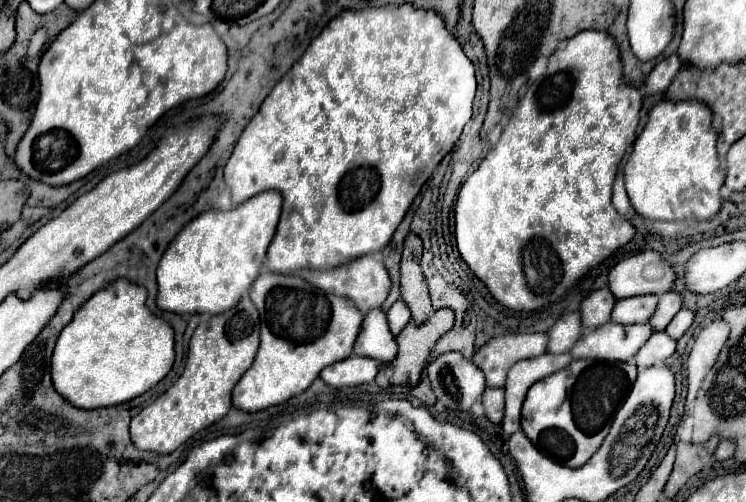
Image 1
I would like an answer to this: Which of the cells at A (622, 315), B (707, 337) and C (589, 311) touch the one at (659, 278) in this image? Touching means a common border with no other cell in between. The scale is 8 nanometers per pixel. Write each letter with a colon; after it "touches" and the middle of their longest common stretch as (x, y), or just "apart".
A: touches (638, 295)
B: apart
C: touches (611, 293)

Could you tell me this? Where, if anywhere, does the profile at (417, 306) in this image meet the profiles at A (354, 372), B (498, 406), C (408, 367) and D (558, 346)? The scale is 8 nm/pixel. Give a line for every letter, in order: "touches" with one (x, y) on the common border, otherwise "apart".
A: apart
B: apart
C: touches (422, 322)
D: apart

